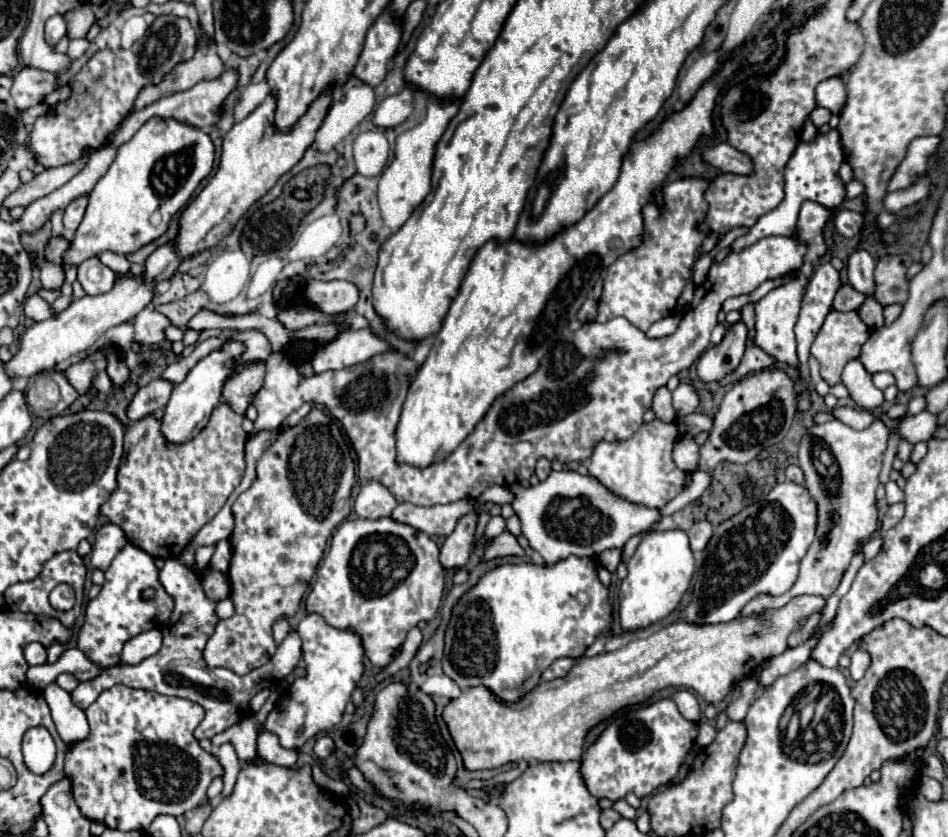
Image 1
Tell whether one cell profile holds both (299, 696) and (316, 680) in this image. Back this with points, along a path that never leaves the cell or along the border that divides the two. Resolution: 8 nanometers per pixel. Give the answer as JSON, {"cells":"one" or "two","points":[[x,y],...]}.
{"cells":"one","points":[[316,696]]}

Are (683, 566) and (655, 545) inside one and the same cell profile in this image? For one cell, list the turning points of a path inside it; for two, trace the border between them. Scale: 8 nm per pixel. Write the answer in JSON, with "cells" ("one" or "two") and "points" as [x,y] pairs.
{"cells":"one","points":[[666,548]]}

